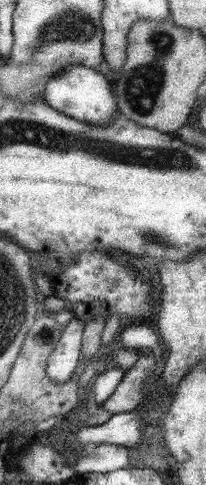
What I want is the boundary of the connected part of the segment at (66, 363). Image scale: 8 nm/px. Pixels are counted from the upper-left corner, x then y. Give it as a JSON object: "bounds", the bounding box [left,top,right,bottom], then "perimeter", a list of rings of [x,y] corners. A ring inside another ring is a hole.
{"bounds":[45,318,84,384],"perimeter":[[[71,318],[62,326],[56,348],[46,361],[45,371],[53,383],[62,384],[77,375],[81,367],[80,341],[84,322]]]}

